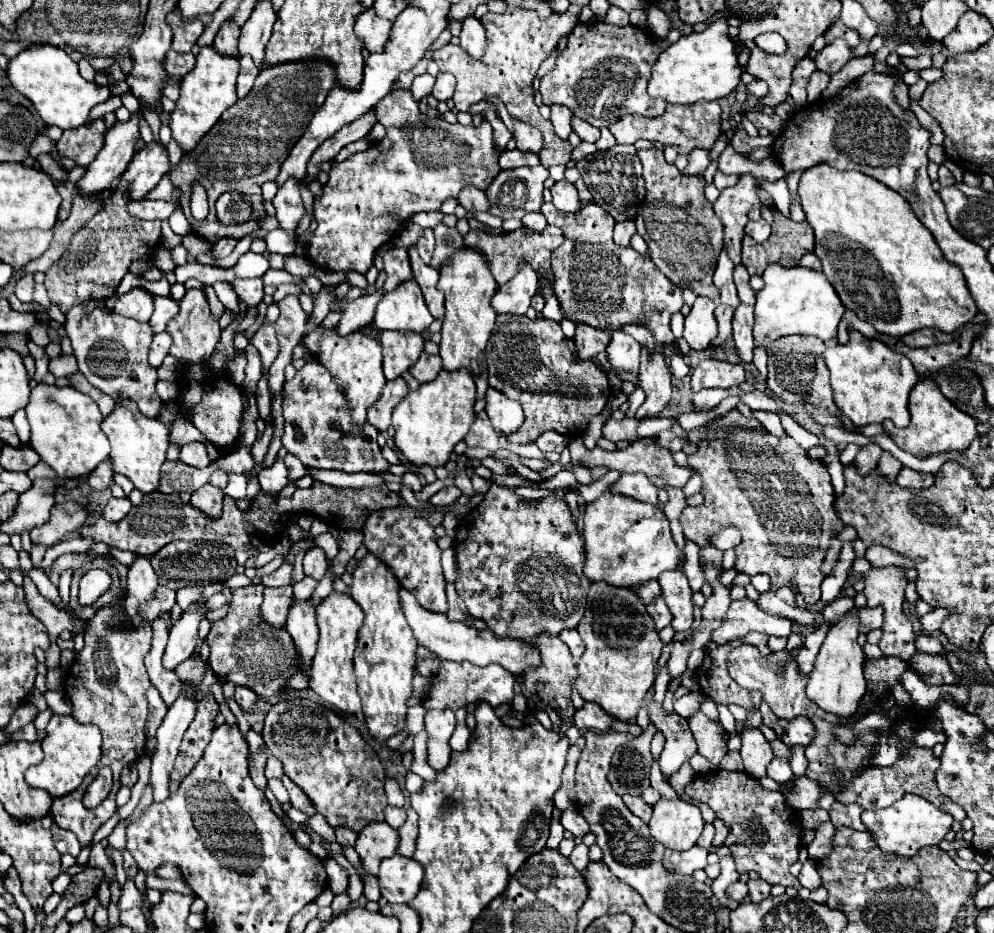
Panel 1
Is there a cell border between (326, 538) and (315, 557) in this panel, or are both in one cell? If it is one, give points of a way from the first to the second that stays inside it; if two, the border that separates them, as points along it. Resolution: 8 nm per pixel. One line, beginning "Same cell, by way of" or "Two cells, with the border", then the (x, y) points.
Two cells, with the border (313, 545), (321, 547), (321, 549), (325, 551), (329, 561)

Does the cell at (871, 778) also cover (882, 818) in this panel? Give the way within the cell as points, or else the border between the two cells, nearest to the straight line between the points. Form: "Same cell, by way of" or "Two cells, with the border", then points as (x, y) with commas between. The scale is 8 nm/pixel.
Two cells, with the border (864, 810), (884, 809), (901, 799), (903, 795), (913, 794), (927, 799), (935, 807), (950, 813), (954, 820)

